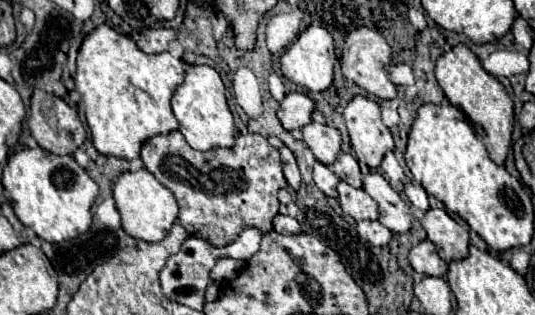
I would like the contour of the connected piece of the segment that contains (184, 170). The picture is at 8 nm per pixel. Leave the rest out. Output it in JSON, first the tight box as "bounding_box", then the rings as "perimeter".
{"bounding_box":[140,130,288,246],"perimeter":[[[176,130],[146,140],[140,158],[144,168],[174,194],[180,208],[178,222],[189,236],[205,239],[216,246],[233,242],[242,228],[250,226],[266,236],[272,230],[272,218],[278,214],[280,206],[276,194],[280,188],[288,186],[278,150],[260,134],[240,135],[232,148],[200,152],[190,148]]]}

